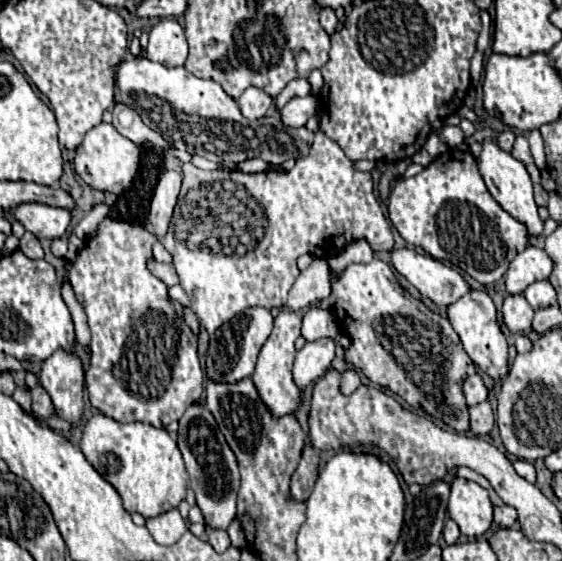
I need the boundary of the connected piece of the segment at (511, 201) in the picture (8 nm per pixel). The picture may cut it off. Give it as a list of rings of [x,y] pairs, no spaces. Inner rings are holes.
[[[492,137],[484,139],[484,149],[478,157],[478,167],[480,167],[480,173],[484,177],[484,183],[486,183],[488,191],[502,205],[502,209],[508,211],[518,221],[522,221],[528,227],[530,235],[542,235],[544,223],[538,217],[538,207],[536,207],[534,195],[532,195],[532,181],[530,181],[530,175],[528,175],[526,167],[518,159],[514,159],[512,153],[500,149],[496,139],[492,139]]]

